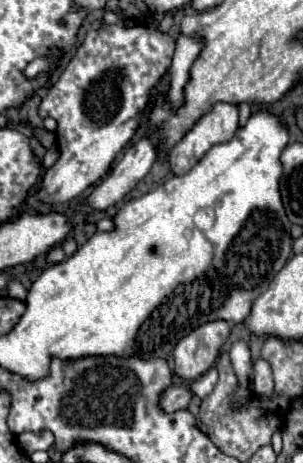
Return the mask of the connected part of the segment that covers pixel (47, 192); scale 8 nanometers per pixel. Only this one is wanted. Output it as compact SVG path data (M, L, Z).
M102 18L90 24L84 42L78 46L76 54L68 60L68 64L62 68L58 80L50 86L50 90L46 92L38 106L40 118L50 116L56 120L58 124L56 138L60 150L58 162L42 176L42 186L38 190L38 196L42 200L46 200L48 204L72 200L106 176L114 158L124 150L124 146L132 140L142 120L146 118L152 106L152 98L158 94L156 88L172 64L172 54L174 38L146 24L134 26L126 26L124 22L104 24Z

